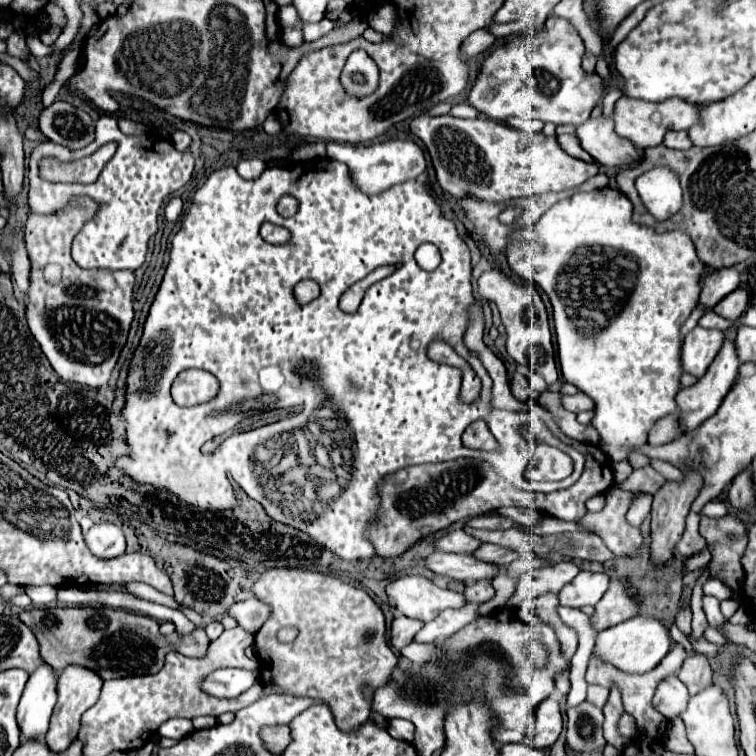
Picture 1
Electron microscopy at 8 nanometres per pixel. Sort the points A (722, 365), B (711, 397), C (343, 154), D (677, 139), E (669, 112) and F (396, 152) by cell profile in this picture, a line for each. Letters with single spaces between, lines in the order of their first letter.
A B
C F
D
E

